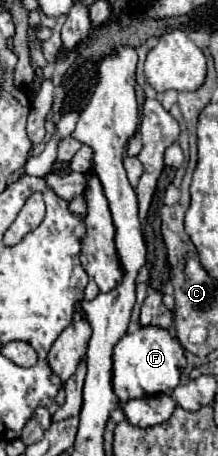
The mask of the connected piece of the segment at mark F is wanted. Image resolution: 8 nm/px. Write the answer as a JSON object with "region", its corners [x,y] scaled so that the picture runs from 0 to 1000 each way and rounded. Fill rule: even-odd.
{"region":[[[656,715],[619,728],[573,732],[537,750],[518,768],[509,846],[555,886],[610,873],[656,873],[702,864],[784,864],[812,851],[849,803],[858,803],[858,789],[849,789],[839,763],[803,746],[803,737],[784,737],[775,724],[748,724],[720,715]]]}

